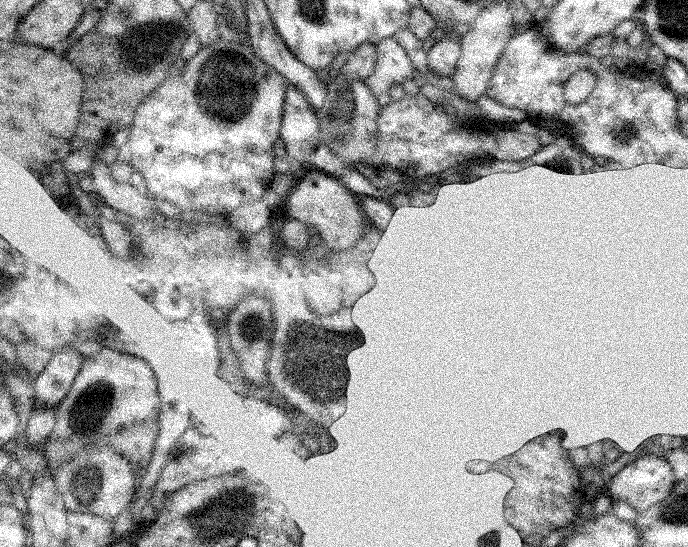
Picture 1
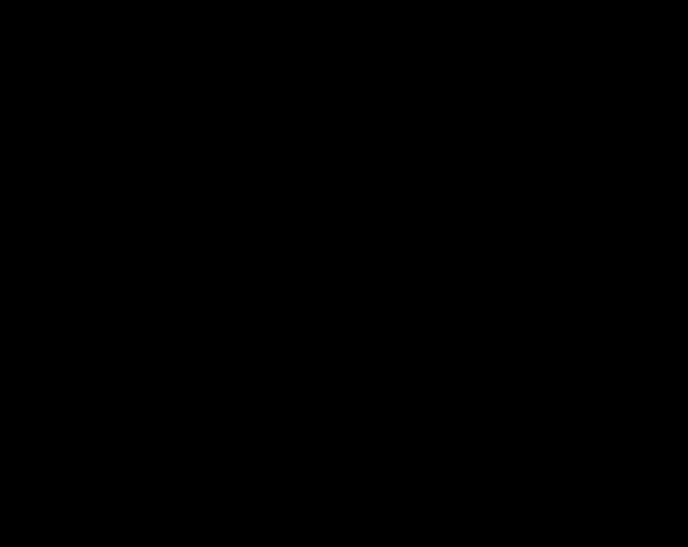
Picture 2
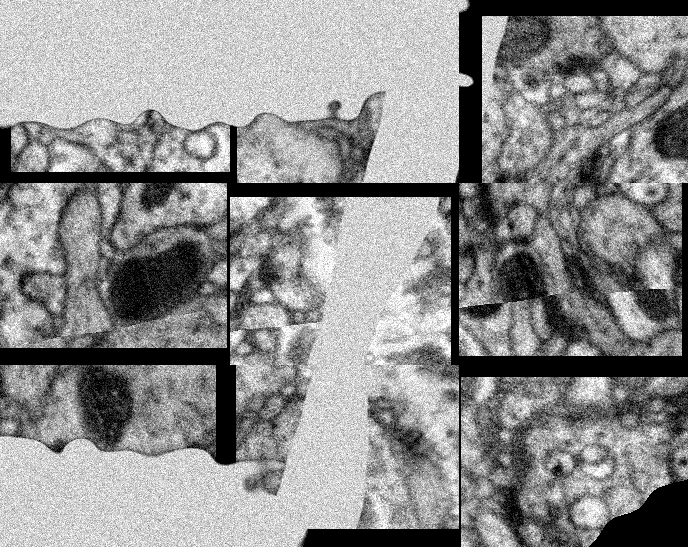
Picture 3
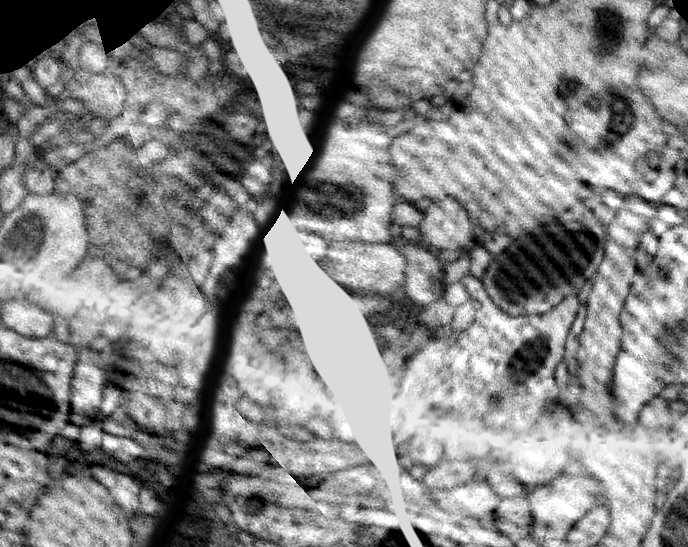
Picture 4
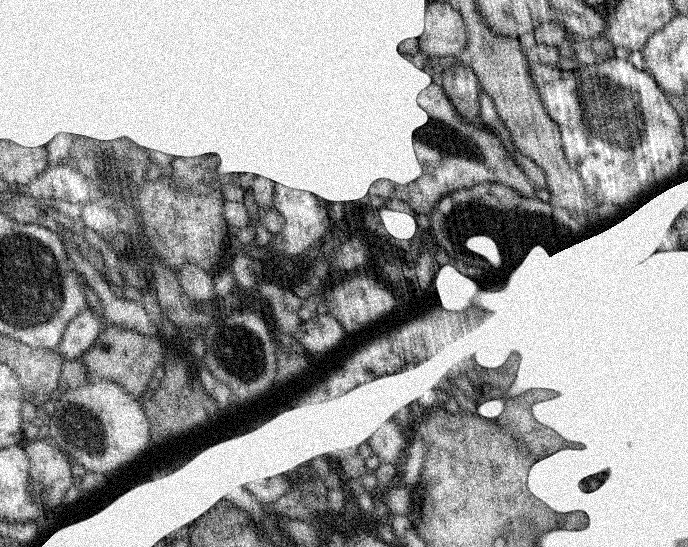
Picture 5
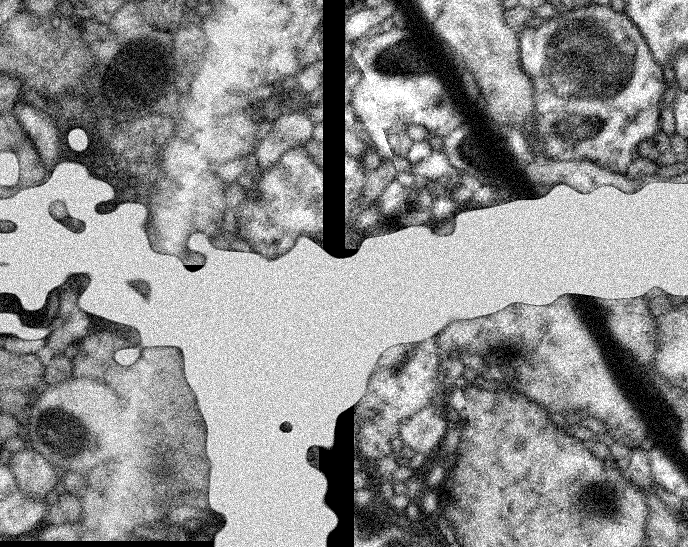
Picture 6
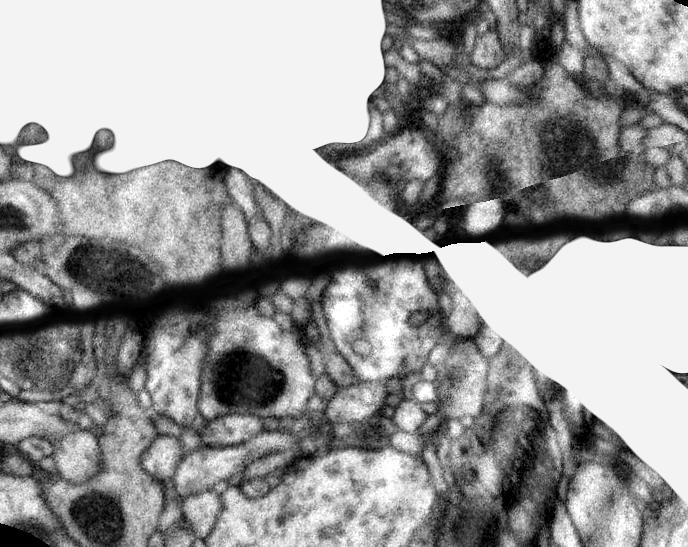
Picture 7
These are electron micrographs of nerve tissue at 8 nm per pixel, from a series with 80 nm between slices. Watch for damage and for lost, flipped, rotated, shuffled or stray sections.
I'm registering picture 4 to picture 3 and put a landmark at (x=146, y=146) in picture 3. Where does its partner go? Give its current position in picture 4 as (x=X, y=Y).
(x=547, y=412)

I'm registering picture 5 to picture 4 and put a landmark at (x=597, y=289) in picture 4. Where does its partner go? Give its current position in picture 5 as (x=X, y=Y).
(x=557, y=188)

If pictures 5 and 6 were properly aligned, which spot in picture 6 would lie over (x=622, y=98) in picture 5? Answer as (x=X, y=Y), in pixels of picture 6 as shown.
(x=603, y=46)

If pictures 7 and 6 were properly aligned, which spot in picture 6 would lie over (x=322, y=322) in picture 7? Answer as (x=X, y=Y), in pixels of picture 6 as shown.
(x=368, y=166)

